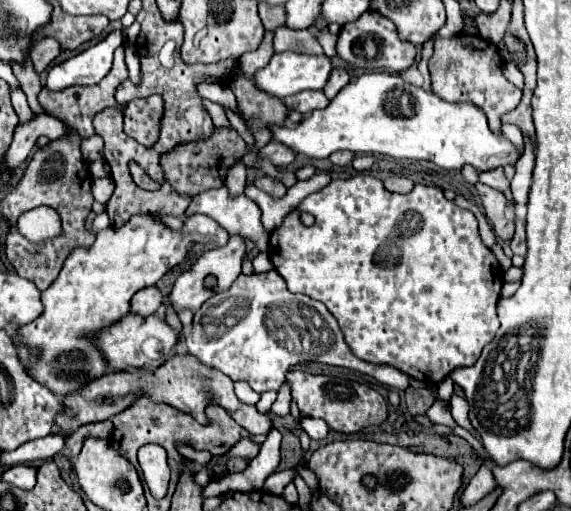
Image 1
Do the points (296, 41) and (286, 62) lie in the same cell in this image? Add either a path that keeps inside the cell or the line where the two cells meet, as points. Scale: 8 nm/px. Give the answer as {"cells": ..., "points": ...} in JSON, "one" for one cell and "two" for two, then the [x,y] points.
{"cells":"two","points":[[275,53],[282,53],[285,51],[299,52],[302,54],[311,55],[320,55],[323,53]]}

